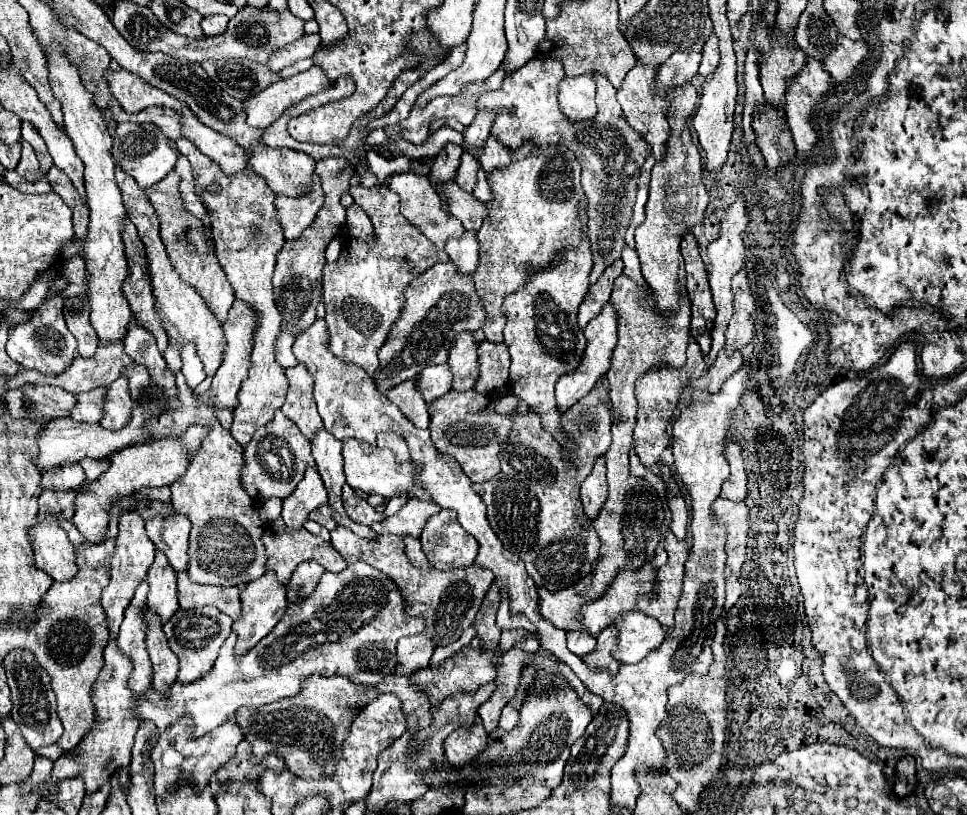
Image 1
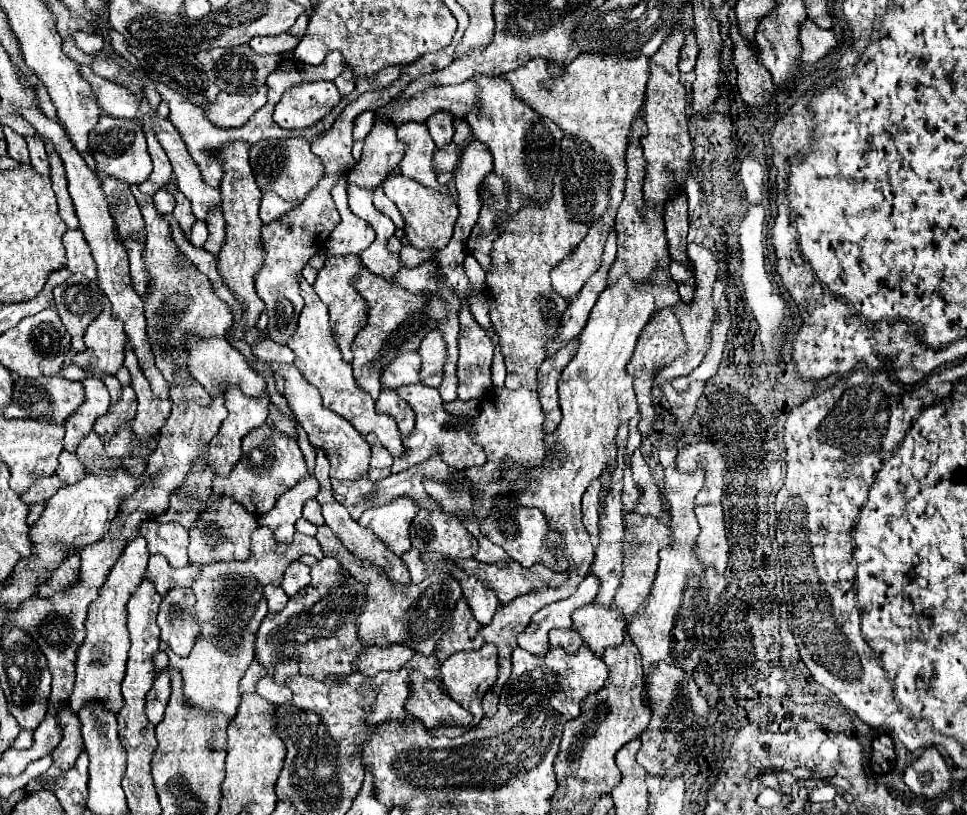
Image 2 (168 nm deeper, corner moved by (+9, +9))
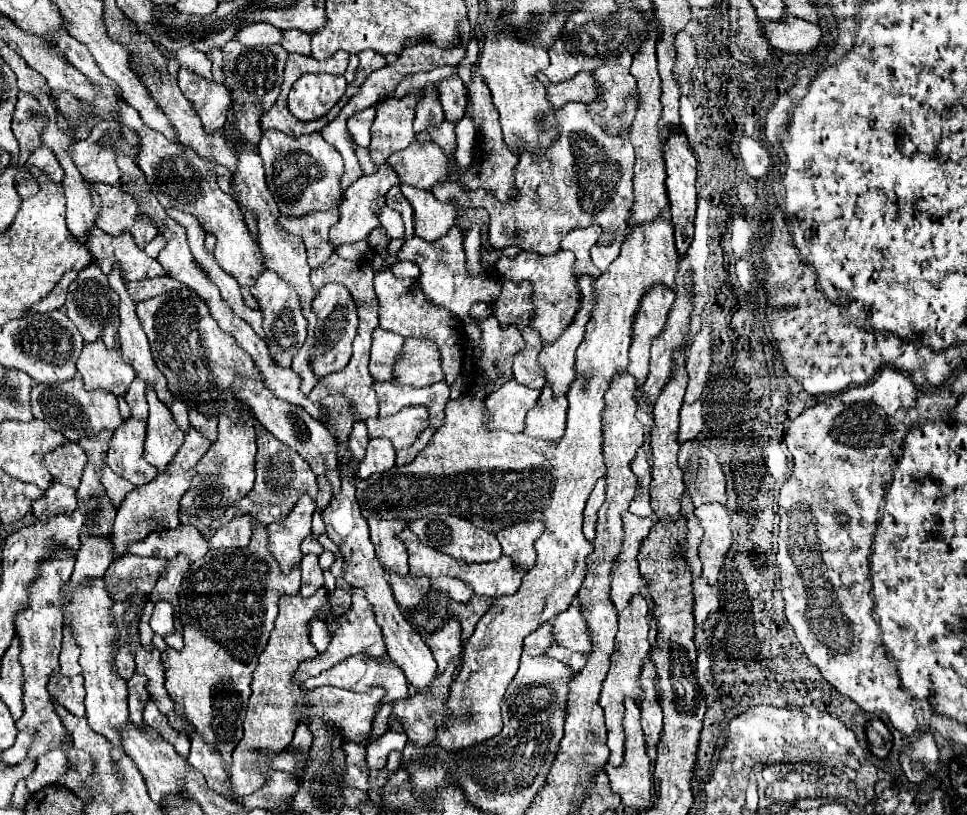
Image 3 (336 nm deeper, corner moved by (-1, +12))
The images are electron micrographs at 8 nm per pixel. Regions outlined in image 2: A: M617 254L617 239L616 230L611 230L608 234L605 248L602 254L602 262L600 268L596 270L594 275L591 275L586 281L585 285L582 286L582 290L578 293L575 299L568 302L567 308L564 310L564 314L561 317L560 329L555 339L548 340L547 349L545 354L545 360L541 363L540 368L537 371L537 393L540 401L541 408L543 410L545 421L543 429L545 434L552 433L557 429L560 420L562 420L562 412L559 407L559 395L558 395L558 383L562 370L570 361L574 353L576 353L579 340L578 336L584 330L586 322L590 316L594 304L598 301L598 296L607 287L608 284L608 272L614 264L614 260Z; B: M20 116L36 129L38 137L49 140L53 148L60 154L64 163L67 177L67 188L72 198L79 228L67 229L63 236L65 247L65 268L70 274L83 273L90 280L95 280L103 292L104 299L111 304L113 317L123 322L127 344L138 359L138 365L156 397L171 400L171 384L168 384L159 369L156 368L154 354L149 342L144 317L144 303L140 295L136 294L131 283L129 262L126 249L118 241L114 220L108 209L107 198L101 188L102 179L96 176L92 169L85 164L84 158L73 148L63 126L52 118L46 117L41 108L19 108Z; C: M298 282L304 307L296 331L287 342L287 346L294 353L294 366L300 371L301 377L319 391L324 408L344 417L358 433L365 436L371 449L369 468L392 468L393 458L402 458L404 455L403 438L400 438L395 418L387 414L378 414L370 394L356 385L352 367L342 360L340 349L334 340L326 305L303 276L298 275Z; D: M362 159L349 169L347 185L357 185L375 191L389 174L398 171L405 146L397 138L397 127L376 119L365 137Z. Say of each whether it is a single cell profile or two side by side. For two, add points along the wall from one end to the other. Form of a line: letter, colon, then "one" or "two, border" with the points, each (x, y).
A: two, border (577, 338), (567, 342), (554, 354), (545, 359)
B: two, border (79, 227), (96, 266), (96, 280)
C: two, border (365, 436), (371, 432), (391, 454), (392, 458)
D: one

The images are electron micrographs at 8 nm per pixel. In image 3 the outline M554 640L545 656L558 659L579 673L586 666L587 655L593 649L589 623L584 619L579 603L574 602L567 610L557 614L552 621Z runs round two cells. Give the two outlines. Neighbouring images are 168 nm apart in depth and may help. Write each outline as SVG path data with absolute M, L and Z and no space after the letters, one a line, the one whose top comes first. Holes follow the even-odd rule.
M574 602L567 610L557 614L552 623L554 625L553 642L586 655L592 651L593 638L590 637L589 623L584 619L579 603Z
M553 642L553 644L546 649L545 656L558 659L560 662L569 665L570 668L577 673L586 666L586 662L588 661L586 653L572 651L565 648L565 646L558 645L557 642Z

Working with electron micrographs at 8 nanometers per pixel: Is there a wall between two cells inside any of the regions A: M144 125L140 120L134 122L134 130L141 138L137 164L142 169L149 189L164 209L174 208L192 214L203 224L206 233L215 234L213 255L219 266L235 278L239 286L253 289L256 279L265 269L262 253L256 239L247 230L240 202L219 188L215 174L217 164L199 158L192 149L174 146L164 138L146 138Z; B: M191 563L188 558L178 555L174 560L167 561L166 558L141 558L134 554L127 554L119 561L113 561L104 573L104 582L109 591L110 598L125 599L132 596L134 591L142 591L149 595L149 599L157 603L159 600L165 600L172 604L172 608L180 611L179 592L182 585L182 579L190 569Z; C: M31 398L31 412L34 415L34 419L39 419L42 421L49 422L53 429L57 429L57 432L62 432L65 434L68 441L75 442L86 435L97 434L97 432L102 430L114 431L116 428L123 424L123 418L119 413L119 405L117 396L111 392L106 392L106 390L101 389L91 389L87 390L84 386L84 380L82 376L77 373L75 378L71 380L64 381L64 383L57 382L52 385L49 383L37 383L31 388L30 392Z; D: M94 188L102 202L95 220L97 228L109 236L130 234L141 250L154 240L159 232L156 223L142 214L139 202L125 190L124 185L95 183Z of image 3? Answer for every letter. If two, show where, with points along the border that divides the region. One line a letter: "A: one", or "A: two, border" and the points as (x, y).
A: one
B: two, border (167, 561), (159, 578), (149, 594)
C: one
D: one

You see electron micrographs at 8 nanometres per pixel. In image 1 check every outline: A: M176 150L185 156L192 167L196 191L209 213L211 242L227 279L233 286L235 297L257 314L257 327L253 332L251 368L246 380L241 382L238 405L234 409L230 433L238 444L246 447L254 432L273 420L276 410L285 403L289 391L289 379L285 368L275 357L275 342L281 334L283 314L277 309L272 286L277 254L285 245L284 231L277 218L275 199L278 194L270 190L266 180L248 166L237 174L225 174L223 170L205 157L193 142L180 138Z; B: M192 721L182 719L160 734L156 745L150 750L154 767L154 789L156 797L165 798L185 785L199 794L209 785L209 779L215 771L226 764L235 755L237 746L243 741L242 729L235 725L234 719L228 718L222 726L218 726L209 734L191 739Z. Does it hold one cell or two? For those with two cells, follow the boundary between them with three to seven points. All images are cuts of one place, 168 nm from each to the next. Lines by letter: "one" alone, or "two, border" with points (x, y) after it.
A: one
B: one

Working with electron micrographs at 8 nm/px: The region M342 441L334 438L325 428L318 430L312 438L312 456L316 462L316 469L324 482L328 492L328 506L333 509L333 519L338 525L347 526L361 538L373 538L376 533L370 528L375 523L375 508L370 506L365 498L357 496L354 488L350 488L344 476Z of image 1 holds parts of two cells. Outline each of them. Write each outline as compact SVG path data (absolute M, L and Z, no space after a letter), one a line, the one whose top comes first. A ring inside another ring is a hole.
M325 428L318 430L312 438L312 456L328 492L328 506L333 509L333 519L338 525L347 526L361 538L373 538L376 535L373 529L354 522L345 512L342 486L346 483L346 478L342 451L342 441L334 438Z
M347 483L342 486L342 499L345 512L351 520L369 527L375 523L376 509L365 498L357 496L354 488L350 488Z

